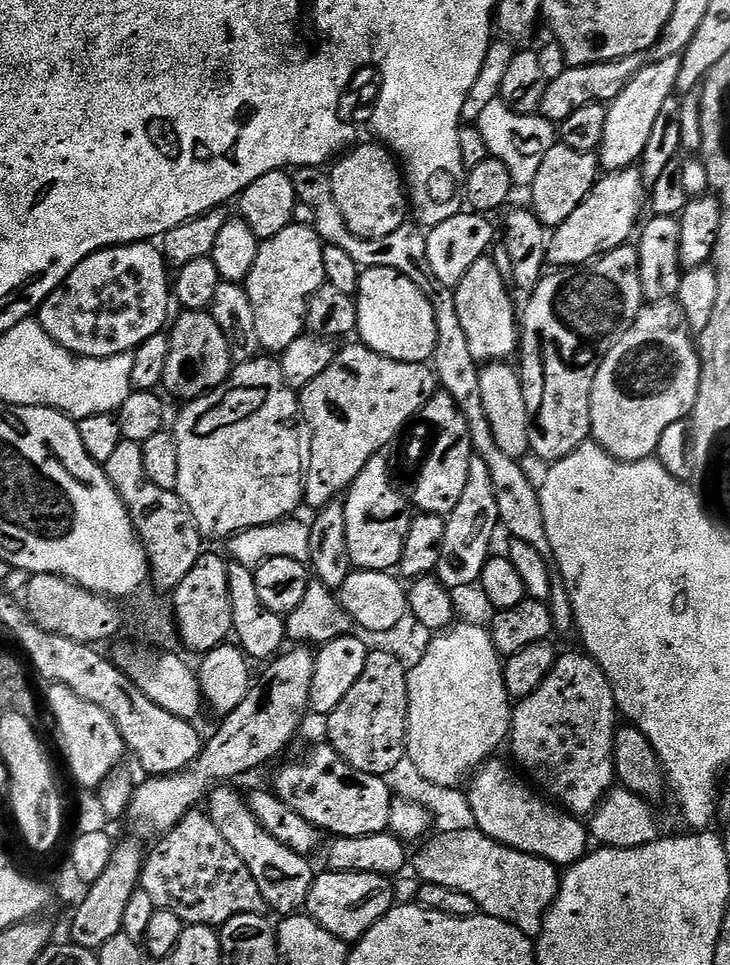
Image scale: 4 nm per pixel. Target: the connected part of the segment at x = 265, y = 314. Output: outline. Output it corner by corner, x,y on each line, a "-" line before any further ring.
293,223
286,230
274,234
274,238
261,243
246,287
256,315
258,342
265,353
281,354
295,339
305,335
308,299
326,282
323,253
324,244
315,227

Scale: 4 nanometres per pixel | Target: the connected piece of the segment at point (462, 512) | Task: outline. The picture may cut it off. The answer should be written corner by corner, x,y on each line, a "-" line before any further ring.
473,455
470,458
470,470
466,473
466,487
458,506
445,519
446,538
442,538
442,550
438,558
435,577
449,590
468,588
477,583
493,551
492,535
501,527
498,514
498,498
494,494
494,481
490,478
490,469
482,458

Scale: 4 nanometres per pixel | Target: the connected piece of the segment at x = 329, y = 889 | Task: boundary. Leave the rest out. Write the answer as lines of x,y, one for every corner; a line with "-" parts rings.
327,870
321,872
321,876
319,873
310,886
306,912
318,922
318,926
330,930
330,934
339,940
355,942
362,939
394,907
396,892
392,889
393,881
387,876

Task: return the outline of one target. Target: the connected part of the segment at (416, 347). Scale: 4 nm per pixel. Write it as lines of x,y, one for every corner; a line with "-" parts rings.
365,268
360,274
360,285
355,294
358,322
356,332
359,343
379,356
398,362
428,364
434,354
438,338
438,326
434,322
434,306
398,270
389,268

